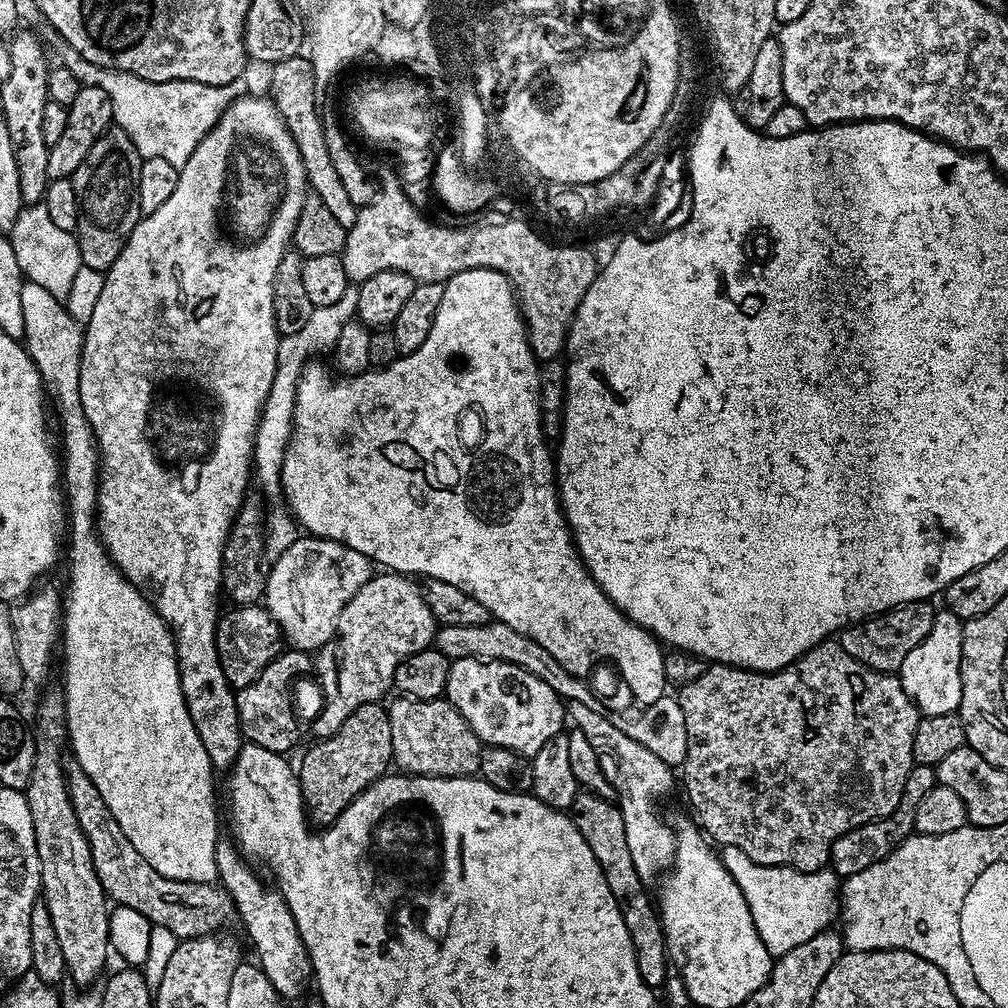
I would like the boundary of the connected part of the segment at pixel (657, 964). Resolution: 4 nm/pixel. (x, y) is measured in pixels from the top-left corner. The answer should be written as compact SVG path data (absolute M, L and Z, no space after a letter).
M580 790L574 798L570 815L574 826L578 826L578 834L586 838L586 846L590 846L590 850L594 850L594 858L598 858L598 866L602 866L602 874L606 874L606 886L610 886L612 899L620 904L626 930L630 930L630 942L634 946L642 982L653 990L663 989L670 975L664 927L660 925L660 913L653 899L651 902L644 889L647 888L646 881L640 877L638 870L634 870L634 857L630 855L630 845L626 843L626 822L622 822L619 804L593 792Z

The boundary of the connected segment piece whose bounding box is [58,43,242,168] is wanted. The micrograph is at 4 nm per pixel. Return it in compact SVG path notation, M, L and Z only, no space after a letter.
M61 43L59 67L70 70L74 78L86 88L106 90L112 107L112 119L119 131L126 133L138 150L141 160L166 158L170 166L186 166L194 146L206 138L206 134L218 122L218 118L241 95L239 83L210 86L189 80L154 82L138 78L129 72L103 68L78 54L69 44Z

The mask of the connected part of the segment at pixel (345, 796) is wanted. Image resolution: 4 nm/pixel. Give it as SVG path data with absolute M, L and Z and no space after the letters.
M380 702L358 706L333 736L317 739L315 743L305 754L300 768L298 764L300 796L304 800L307 819L313 825L327 826L340 817L354 798L367 792L374 781L393 767L387 707Z

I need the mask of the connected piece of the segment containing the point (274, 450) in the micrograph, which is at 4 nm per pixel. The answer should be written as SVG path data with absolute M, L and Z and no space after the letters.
M350 286L331 306L313 308L306 326L298 330L298 334L281 336L278 346L278 362L274 370L274 386L270 386L270 394L266 394L264 409L260 415L260 425L256 431L256 450L254 453L254 476L260 484L272 496L279 497L280 471L284 462L284 454L288 450L288 443L292 440L292 419L294 418L294 406L296 405L296 391L302 370L313 359L315 352L323 348L332 350L338 342L338 336L342 326L350 322L356 316L358 306L358 287Z

